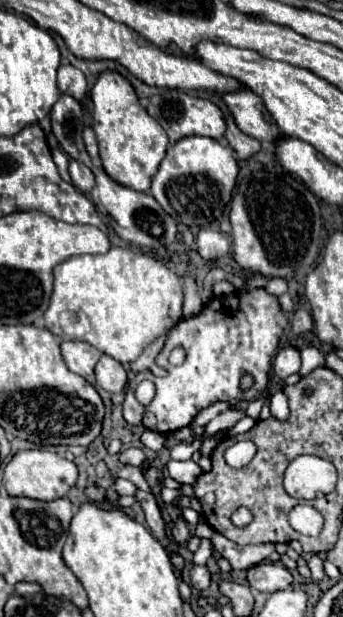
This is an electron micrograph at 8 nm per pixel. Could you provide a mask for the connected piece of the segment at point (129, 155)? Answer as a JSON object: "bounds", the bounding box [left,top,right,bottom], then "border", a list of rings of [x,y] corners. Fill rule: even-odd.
{"bounds":[90,71,168,191],"border":[[[118,71],[100,73],[98,81],[90,91],[90,97],[94,103],[92,129],[100,145],[100,159],[104,171],[126,187],[132,187],[136,191],[148,191],[150,181],[168,149],[168,137],[164,129],[146,113],[146,109],[138,101],[134,87]]]}

